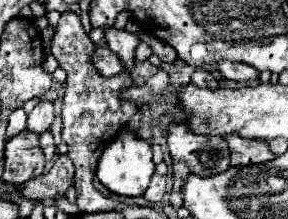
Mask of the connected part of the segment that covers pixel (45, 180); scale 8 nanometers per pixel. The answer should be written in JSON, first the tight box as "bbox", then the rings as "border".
{"bbox":[21,155,75,201],"border":[[[59,155],[53,169],[47,175],[41,175],[39,179],[27,181],[21,193],[31,201],[53,201],[59,195],[67,195],[67,191],[73,187],[73,177],[75,177],[75,167],[71,159]]]}

